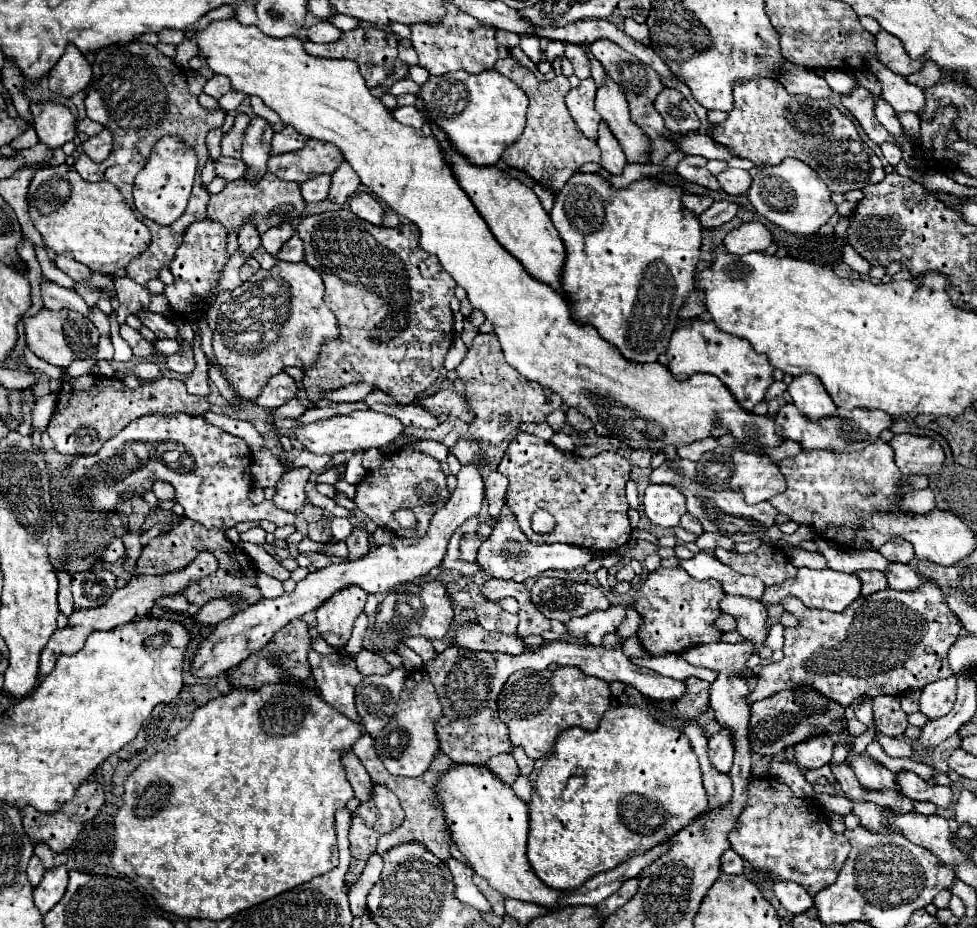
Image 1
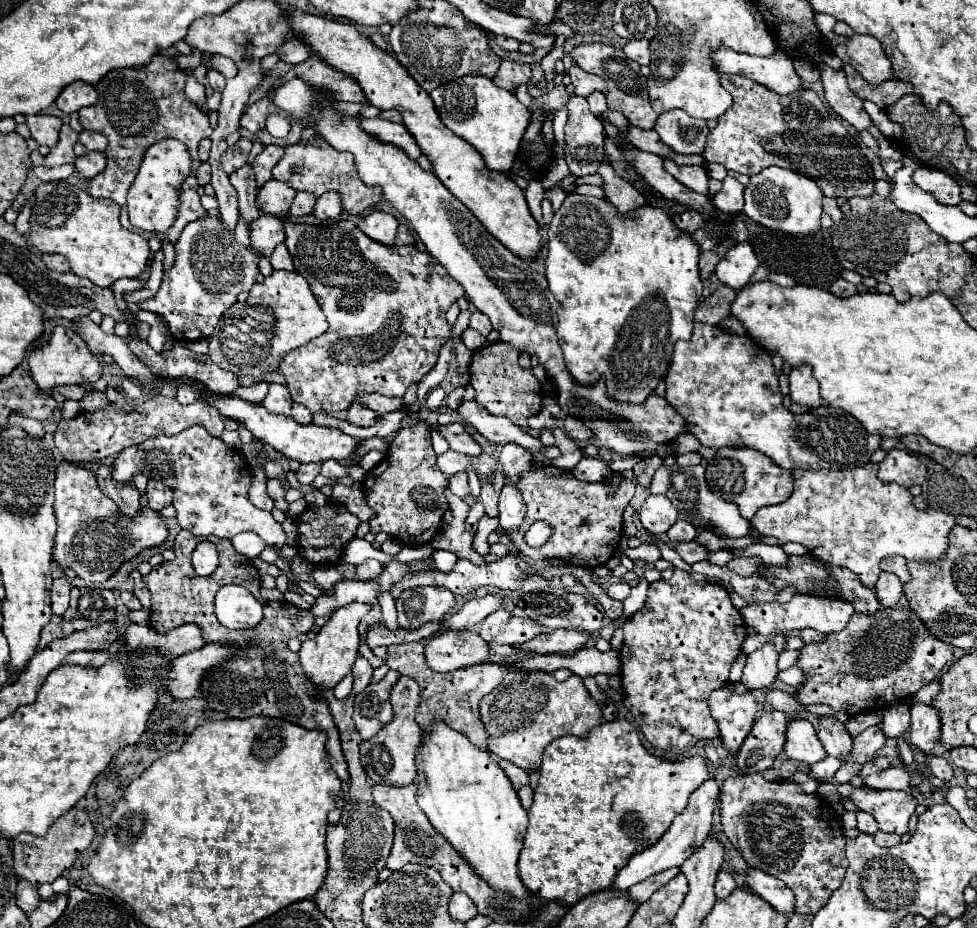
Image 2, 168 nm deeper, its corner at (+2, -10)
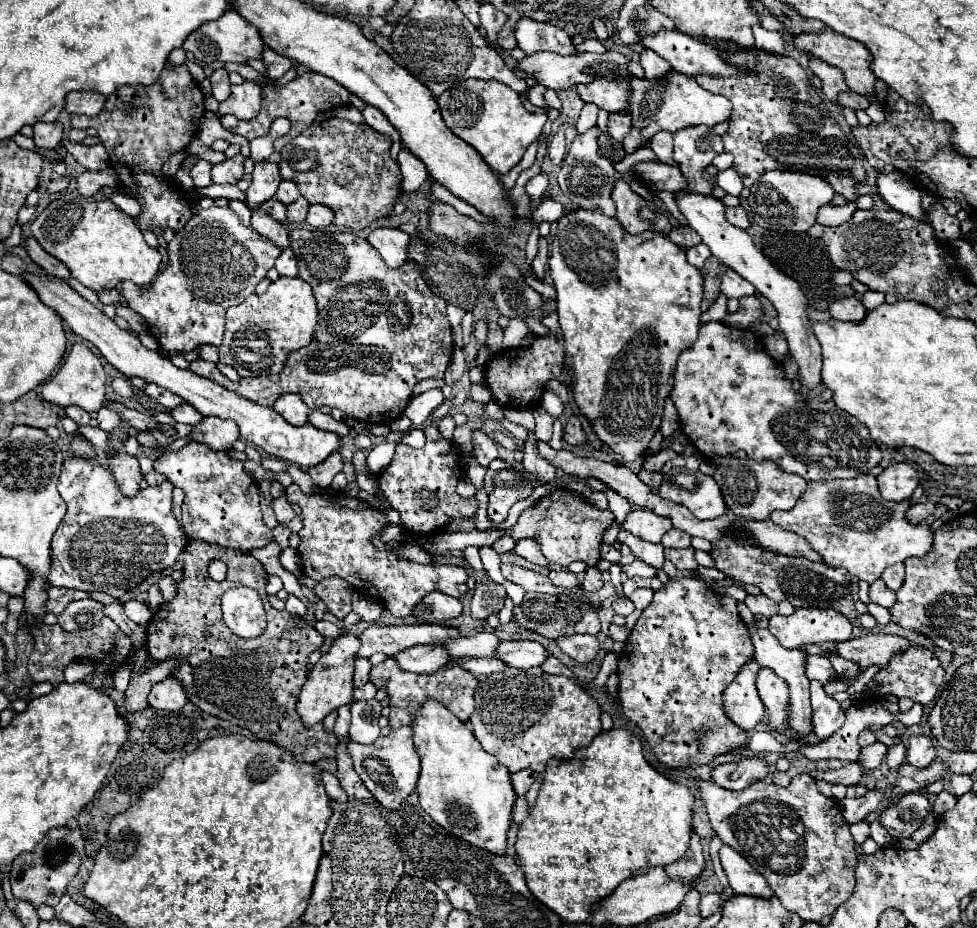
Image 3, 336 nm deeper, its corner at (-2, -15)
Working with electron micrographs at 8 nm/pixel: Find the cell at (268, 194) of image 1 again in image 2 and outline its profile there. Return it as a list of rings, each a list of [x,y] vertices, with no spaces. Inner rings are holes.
[[[270,180],[260,188],[258,204],[264,214],[280,218],[280,216],[288,216],[288,208],[290,208],[294,196],[296,196],[296,192],[290,186],[286,186],[286,182]]]

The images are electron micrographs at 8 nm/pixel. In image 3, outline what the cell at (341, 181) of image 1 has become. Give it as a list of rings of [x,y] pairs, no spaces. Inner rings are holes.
[[[310,205],[306,223],[312,229],[324,229],[324,227],[332,225],[332,221],[334,221],[334,211],[330,207],[326,207],[326,205]]]

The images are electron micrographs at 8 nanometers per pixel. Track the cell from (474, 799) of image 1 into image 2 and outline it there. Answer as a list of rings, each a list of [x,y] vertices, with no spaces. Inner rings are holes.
[[[434,720],[428,736],[422,736],[416,764],[416,802],[434,828],[468,860],[476,874],[490,882],[494,890],[508,892],[518,900],[528,898],[530,892],[524,888],[516,870],[528,816],[512,782],[492,754],[474,746],[464,734],[450,728],[446,722]]]

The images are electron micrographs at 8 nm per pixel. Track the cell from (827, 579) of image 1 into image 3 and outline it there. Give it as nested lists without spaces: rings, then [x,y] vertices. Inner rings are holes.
[[[802,607],[792,615],[774,615],[768,621],[770,633],[788,649],[798,649],[806,643],[838,643],[852,637],[852,623],[846,615],[834,609]]]

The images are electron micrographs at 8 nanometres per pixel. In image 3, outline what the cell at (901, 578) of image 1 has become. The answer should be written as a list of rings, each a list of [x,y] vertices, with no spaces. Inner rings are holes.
[[[878,579],[878,581],[874,581],[870,585],[870,601],[878,603],[878,605],[882,605],[886,609],[890,609],[896,603],[896,591],[890,591],[886,587],[886,583],[882,579]]]

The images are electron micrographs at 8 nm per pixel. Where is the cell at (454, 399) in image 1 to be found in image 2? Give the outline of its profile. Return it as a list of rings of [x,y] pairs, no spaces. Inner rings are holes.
[[[462,402],[458,408],[460,420],[466,420],[472,424],[482,436],[486,436],[494,444],[520,444],[522,448],[528,448],[532,452],[544,452],[548,458],[558,458],[560,450],[556,446],[544,446],[540,438],[530,436],[522,428],[516,428],[508,418],[504,416],[492,416],[484,406],[478,406],[478,402]]]

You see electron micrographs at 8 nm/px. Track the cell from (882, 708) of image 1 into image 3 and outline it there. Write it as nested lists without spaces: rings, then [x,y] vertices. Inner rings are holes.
[[[852,761],[846,767],[834,769],[834,771],[814,771],[810,773],[814,779],[824,779],[828,783],[840,783],[840,785],[856,785],[864,777],[864,767],[860,761]]]

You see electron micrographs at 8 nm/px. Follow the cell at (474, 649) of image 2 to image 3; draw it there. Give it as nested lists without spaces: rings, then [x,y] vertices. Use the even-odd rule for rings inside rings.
[[[422,645],[422,647],[410,647],[406,651],[400,651],[396,655],[398,665],[404,671],[412,671],[412,673],[436,673],[442,667],[450,665],[452,657],[448,653],[446,647],[430,647],[430,645]]]

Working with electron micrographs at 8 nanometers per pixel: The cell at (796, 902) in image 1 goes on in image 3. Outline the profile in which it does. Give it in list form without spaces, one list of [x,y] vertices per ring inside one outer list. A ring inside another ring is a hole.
[[[722,845],[720,849],[720,861],[724,867],[724,873],[728,875],[730,887],[736,895],[750,895],[750,897],[762,897],[762,899],[772,899],[774,891],[766,883],[758,871],[742,855],[738,855],[734,849]]]

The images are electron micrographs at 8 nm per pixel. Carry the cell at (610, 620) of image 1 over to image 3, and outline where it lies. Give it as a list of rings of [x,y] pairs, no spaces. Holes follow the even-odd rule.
[[[502,641],[496,657],[508,663],[510,667],[528,669],[542,665],[548,657],[548,651],[538,641]]]

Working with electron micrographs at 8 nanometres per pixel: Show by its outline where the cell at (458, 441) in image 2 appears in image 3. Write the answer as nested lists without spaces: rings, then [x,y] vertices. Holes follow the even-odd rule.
[[[482,431],[472,433],[472,453],[478,465],[490,465],[498,457],[494,441],[488,439],[488,435]]]

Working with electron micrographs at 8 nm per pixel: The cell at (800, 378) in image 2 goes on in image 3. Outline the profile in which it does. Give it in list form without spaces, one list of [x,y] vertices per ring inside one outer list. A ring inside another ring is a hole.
[[[674,191],[674,201],[680,209],[680,213],[686,217],[688,225],[702,237],[704,245],[712,251],[714,257],[718,257],[726,267],[734,269],[738,275],[748,279],[758,293],[762,293],[768,301],[778,311],[778,321],[780,321],[780,331],[786,335],[790,355],[798,363],[798,377],[800,385],[806,389],[814,389],[820,385],[820,367],[822,367],[822,357],[820,357],[820,343],[814,339],[814,333],[810,331],[808,325],[808,315],[806,315],[806,297],[798,283],[778,271],[754,245],[752,237],[748,231],[734,227],[732,223],[726,221],[724,217],[724,205],[720,199],[712,195],[700,195],[700,193],[686,193],[686,191]]]

